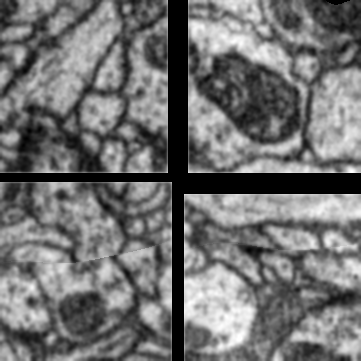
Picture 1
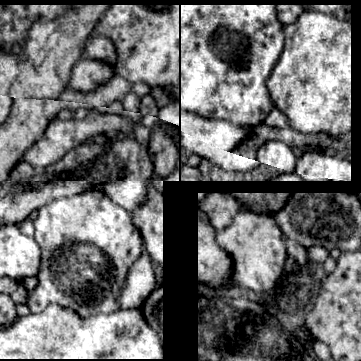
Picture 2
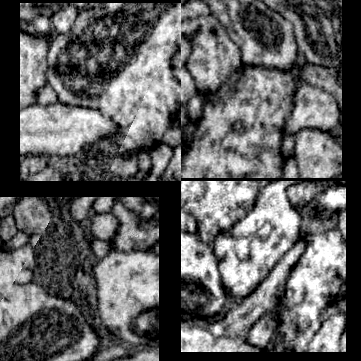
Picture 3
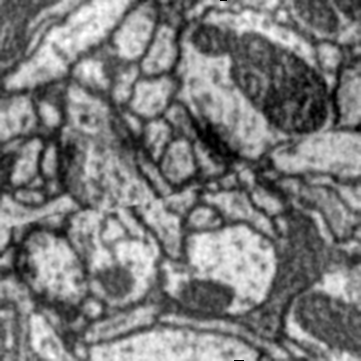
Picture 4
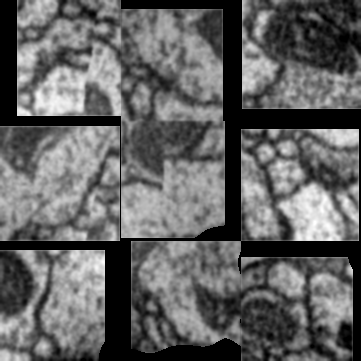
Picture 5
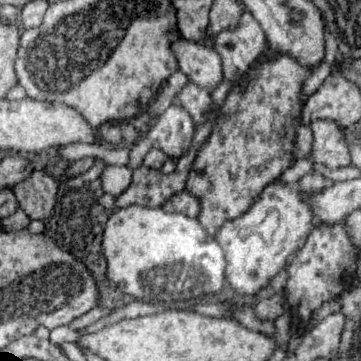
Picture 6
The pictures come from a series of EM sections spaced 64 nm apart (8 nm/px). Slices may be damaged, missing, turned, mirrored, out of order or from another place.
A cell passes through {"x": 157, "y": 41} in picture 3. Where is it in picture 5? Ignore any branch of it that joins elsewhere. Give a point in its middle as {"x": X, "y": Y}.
{"x": 206, "y": 22}

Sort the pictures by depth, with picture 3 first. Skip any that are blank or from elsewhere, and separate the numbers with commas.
3, 6, 4, 1, 5, 2

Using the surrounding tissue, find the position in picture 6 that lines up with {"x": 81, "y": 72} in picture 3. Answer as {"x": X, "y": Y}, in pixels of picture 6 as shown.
{"x": 48, "y": 70}

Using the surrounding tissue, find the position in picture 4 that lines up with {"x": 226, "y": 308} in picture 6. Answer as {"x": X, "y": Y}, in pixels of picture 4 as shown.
{"x": 143, "y": 319}

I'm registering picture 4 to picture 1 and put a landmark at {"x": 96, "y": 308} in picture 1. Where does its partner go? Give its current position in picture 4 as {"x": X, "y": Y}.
{"x": 131, "y": 276}

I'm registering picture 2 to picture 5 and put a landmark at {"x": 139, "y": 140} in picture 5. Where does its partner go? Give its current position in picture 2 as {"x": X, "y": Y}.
{"x": 56, "y": 268}

